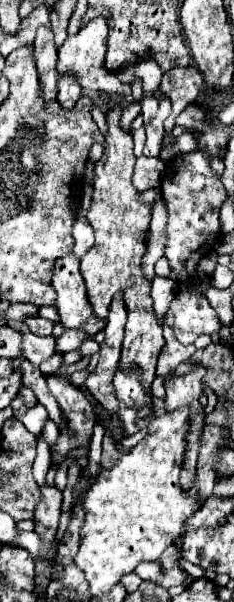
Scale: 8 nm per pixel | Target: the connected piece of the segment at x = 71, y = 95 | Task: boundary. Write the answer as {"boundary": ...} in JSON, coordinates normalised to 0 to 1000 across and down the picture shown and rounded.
{"boundary":[[[274,123],[248,136],[248,159],[239,166],[274,176],[274,179],[316,179],[325,166],[342,163],[350,146],[333,143],[333,130],[316,130],[316,123]]]}

